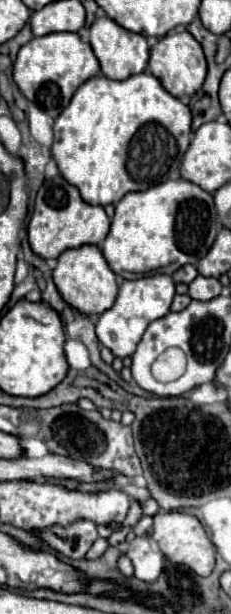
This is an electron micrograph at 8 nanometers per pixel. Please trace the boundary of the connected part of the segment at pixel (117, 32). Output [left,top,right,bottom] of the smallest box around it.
[90,17,150,81]

